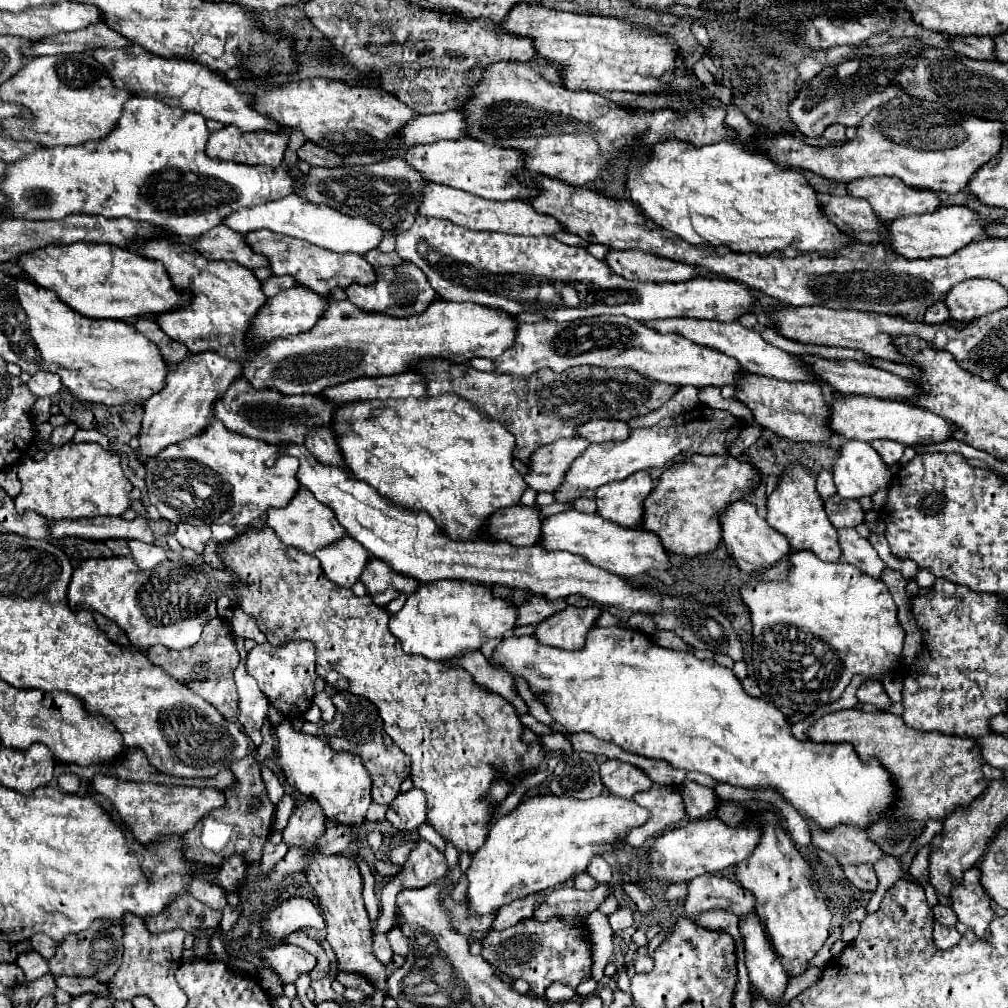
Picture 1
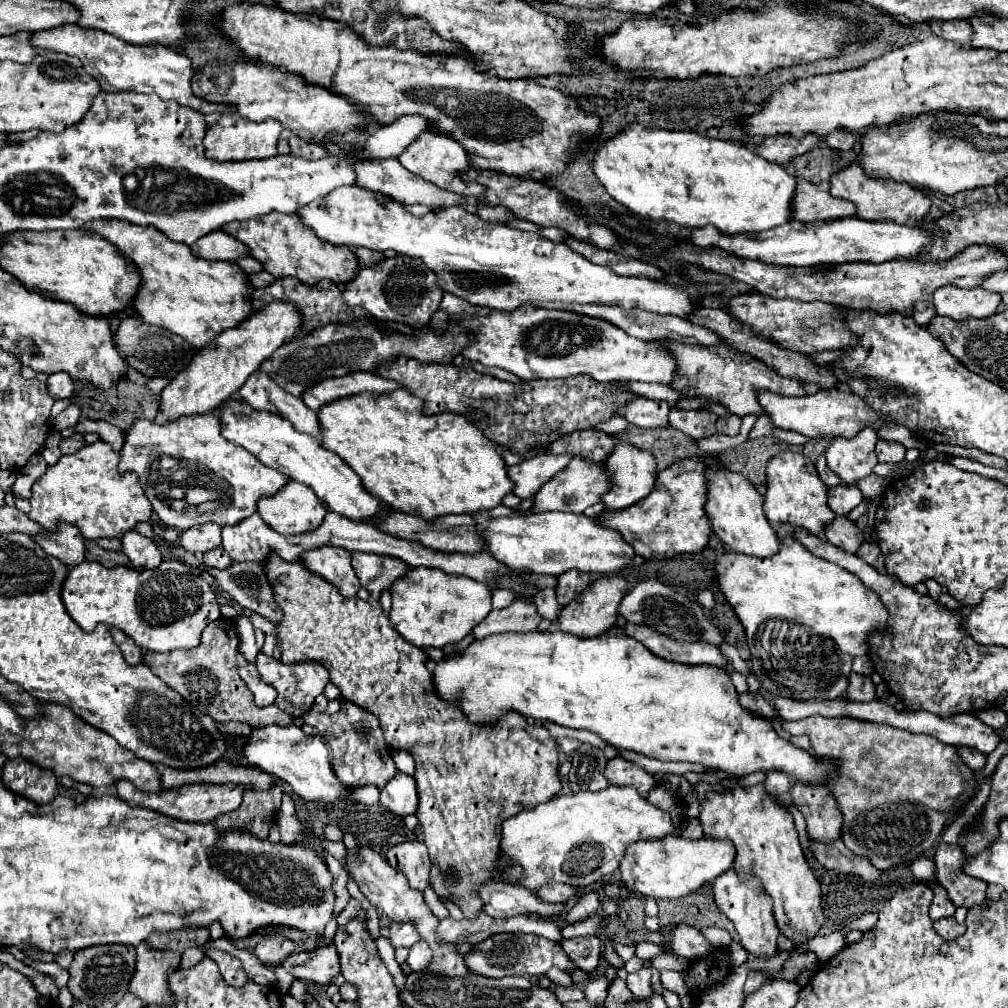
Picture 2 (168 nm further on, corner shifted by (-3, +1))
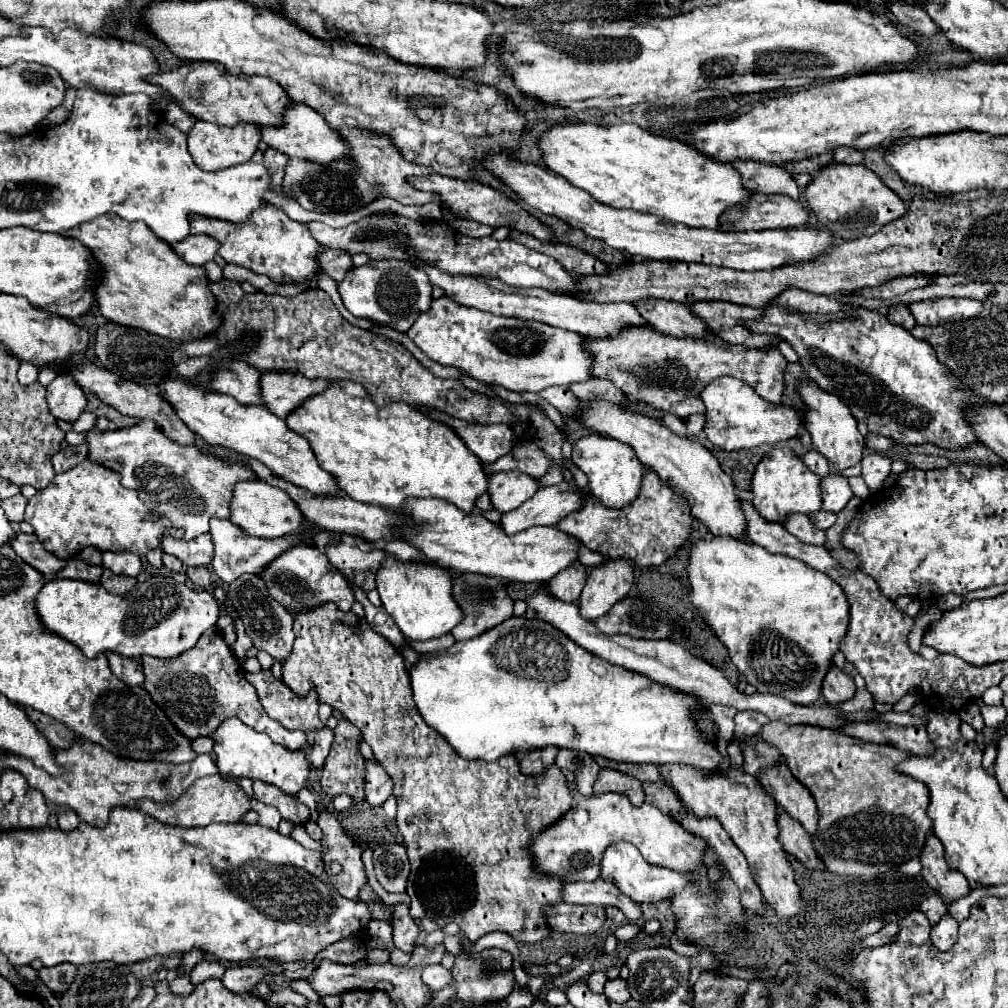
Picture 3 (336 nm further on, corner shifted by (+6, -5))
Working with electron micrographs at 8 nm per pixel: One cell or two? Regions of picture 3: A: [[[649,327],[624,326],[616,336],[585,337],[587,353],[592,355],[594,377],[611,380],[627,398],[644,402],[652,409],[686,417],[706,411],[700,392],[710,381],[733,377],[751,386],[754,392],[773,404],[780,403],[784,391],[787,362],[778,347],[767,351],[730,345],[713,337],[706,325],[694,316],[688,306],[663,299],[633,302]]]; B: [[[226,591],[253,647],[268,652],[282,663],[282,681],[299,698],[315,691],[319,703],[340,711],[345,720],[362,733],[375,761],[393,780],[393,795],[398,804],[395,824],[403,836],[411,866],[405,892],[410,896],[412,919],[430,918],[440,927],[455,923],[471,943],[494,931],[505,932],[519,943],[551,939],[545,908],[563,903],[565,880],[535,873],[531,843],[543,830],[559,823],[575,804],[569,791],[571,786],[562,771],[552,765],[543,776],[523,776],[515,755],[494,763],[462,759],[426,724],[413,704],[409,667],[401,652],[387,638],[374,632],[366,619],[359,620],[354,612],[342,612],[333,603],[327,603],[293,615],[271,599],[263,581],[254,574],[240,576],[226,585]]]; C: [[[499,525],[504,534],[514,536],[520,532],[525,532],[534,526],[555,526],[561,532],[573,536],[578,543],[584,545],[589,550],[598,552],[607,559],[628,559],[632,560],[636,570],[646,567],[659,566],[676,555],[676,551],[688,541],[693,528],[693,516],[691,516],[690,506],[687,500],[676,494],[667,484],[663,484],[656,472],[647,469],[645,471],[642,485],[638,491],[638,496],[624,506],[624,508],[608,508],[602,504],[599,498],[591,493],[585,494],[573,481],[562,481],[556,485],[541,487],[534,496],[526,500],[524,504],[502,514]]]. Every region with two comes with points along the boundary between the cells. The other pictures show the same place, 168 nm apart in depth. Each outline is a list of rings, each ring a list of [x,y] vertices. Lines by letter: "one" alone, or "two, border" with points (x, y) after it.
A: two, border (649, 327), (651, 326), (661, 333), (675, 336), (712, 337)
B: two, border (294, 615), (292, 629), (295, 637), (292, 650), (284, 663)
C: two, border (579, 489), (582, 499), (581, 506), (563, 517), (556, 524)

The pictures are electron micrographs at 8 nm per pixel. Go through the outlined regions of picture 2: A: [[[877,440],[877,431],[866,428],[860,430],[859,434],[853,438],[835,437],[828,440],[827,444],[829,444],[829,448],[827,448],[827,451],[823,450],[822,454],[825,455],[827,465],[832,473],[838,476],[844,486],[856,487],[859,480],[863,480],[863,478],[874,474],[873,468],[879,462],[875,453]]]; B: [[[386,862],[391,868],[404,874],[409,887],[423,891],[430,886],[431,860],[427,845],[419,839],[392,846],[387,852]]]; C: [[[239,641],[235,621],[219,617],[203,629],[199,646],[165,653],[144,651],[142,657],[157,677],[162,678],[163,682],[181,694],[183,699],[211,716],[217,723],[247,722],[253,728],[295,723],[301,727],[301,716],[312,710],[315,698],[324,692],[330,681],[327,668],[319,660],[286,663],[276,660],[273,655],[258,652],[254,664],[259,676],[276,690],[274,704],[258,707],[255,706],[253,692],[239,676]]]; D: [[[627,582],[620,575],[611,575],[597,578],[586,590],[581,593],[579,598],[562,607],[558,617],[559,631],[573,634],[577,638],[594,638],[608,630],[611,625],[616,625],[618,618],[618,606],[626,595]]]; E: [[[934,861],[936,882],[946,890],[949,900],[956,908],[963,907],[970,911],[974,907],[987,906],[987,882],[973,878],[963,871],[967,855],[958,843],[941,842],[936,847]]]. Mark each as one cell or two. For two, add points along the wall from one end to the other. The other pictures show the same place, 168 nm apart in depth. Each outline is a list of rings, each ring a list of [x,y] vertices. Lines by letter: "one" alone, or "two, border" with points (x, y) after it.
A: one
B: one
C: two, border (274, 702), (286, 713), (295, 718), (300, 718)
D: one
E: one

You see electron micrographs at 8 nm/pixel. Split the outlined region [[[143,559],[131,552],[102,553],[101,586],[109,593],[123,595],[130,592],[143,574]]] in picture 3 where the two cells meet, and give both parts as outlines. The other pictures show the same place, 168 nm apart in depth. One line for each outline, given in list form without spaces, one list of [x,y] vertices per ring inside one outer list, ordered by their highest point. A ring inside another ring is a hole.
[[[131,552],[102,553],[101,565],[103,569],[112,571],[115,575],[140,578],[143,574],[143,559]]]
[[[103,569],[101,586],[104,587],[109,593],[114,595],[123,595],[130,592],[138,581],[140,581],[140,578],[115,575],[112,571]]]

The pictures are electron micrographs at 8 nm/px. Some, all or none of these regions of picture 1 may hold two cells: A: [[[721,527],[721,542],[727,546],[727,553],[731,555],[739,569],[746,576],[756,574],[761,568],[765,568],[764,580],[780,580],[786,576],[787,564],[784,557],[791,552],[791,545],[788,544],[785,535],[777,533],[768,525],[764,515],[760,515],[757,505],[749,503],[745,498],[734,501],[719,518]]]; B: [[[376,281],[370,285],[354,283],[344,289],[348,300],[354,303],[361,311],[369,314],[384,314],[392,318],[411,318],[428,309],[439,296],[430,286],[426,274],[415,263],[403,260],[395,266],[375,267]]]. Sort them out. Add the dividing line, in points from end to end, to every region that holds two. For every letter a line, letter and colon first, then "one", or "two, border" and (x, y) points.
A: one
B: one

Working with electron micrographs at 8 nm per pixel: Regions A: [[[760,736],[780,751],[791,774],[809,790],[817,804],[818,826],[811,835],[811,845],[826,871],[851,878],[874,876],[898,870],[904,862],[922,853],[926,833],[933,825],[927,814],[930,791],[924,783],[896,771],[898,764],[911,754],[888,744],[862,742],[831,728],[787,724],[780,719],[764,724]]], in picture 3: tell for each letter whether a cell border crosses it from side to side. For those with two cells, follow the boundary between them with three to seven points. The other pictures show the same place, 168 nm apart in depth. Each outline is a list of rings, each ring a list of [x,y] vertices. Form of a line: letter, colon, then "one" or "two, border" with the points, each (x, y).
A: one

